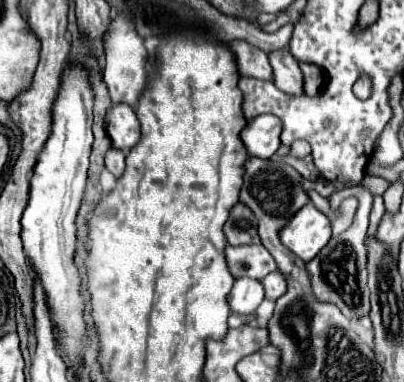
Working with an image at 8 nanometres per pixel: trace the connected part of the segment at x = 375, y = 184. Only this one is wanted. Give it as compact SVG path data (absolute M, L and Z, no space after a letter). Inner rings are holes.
M366 175L362 179L362 187L366 187L366 191L370 191L372 195L382 195L388 187L388 181L386 179L380 179L380 177L372 177L372 175Z

